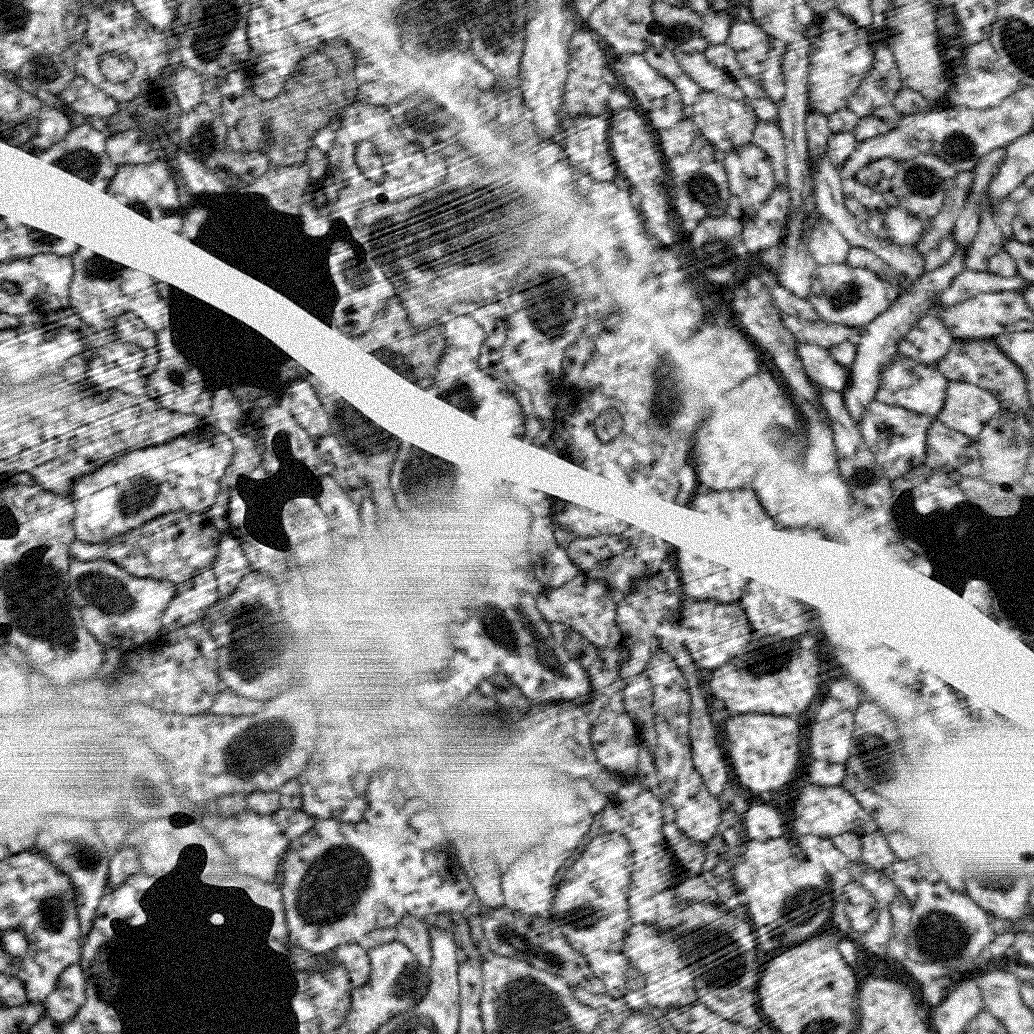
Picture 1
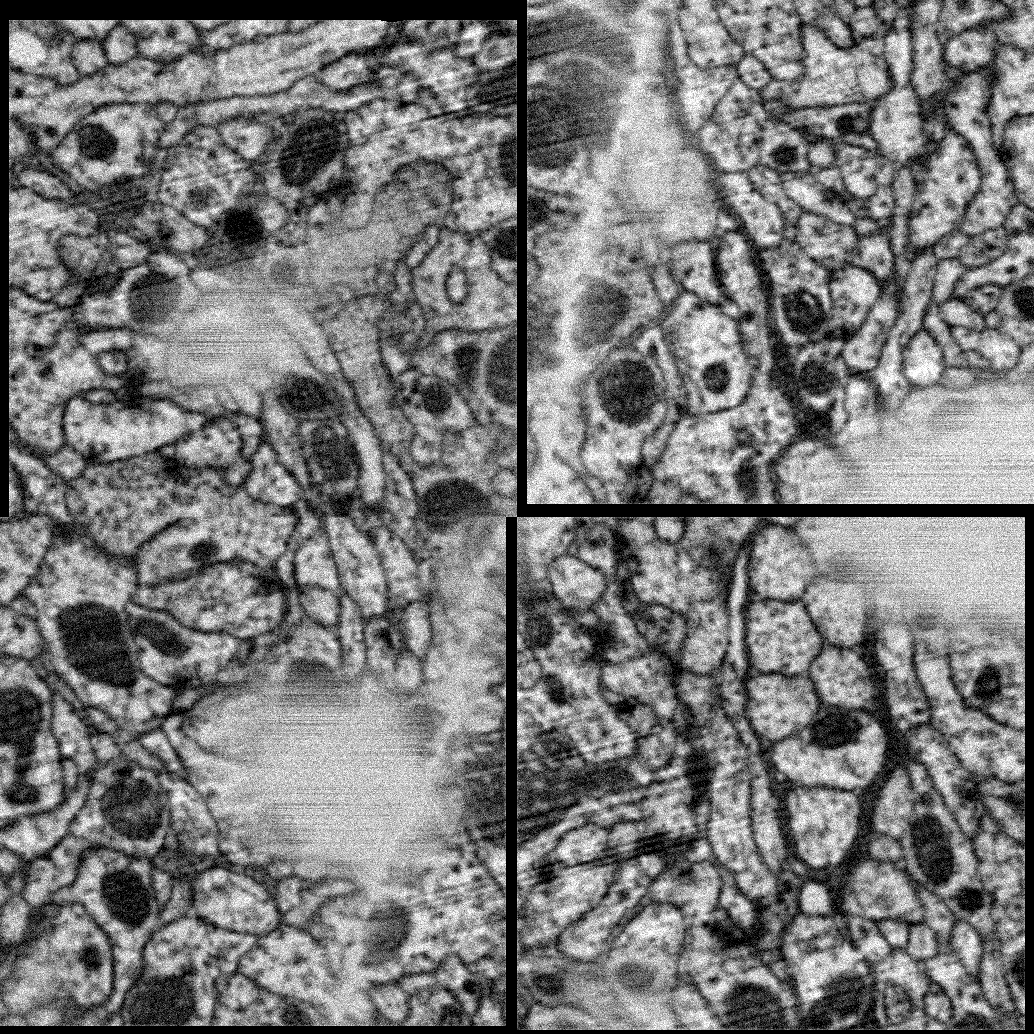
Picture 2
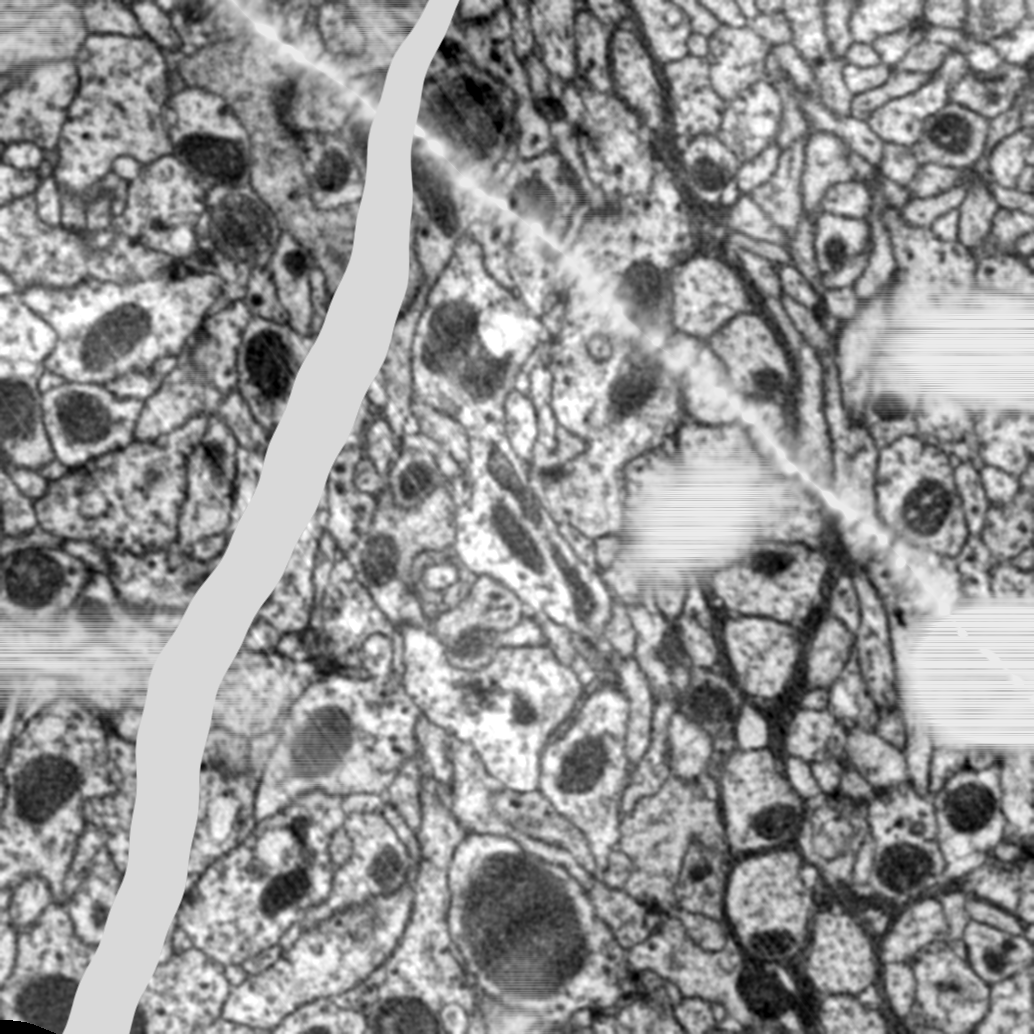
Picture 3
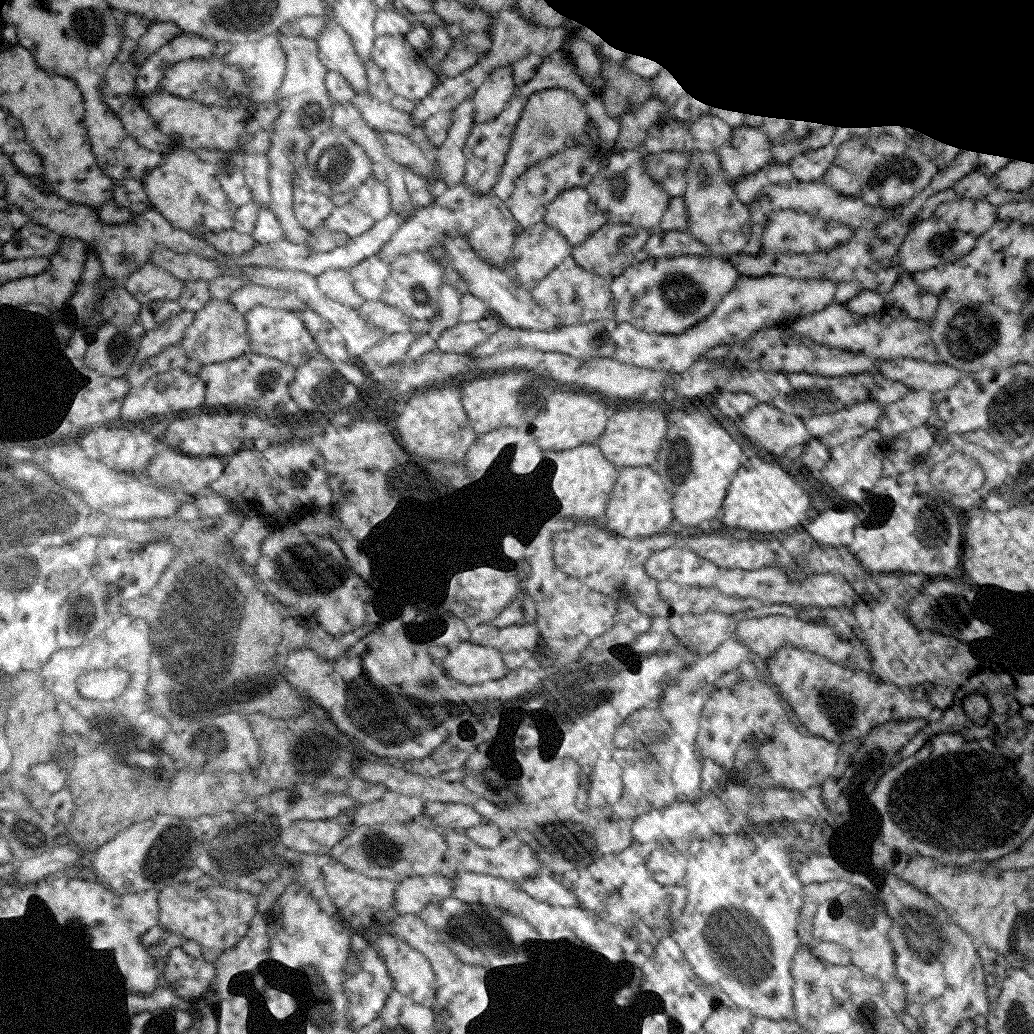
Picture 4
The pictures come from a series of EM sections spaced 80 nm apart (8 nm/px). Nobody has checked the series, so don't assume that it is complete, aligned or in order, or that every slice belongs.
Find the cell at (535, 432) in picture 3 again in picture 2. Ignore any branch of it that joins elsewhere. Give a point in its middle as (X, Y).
(578, 585)

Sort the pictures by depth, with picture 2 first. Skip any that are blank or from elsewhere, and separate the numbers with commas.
2, 1, 4, 3

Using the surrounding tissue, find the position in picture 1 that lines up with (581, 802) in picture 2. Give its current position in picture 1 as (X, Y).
(527, 736)

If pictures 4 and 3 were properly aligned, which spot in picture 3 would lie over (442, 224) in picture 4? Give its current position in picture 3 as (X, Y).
(926, 252)

